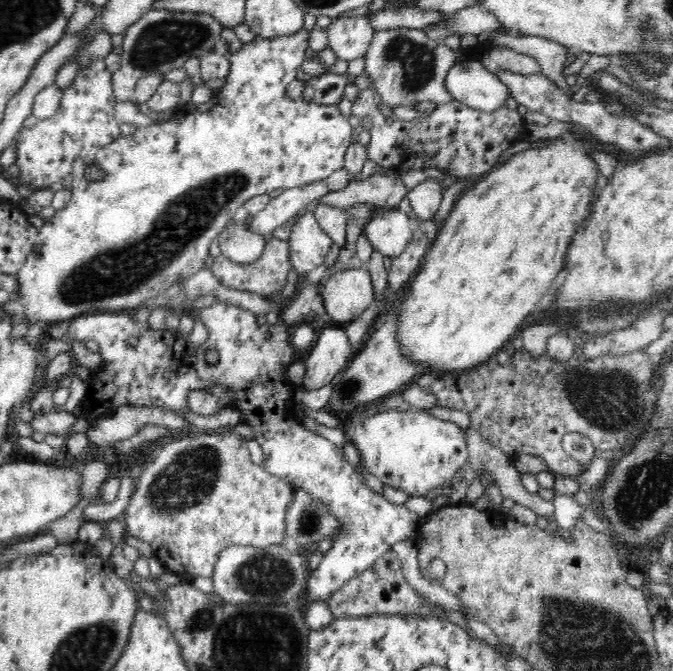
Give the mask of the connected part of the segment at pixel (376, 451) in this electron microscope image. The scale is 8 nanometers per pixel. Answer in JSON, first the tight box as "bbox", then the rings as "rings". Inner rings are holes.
{"bbox":[349,410,468,497],"rings":[[[424,410],[380,411],[374,416],[365,416],[359,422],[349,442],[360,453],[363,466],[370,474],[380,478],[383,484],[406,491],[410,496],[422,497],[432,488],[451,484],[451,478],[461,466],[468,464],[468,451],[463,429],[456,423],[441,420]]]}

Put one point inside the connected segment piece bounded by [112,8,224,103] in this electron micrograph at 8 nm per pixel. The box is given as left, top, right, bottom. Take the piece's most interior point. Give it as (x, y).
(160, 41)

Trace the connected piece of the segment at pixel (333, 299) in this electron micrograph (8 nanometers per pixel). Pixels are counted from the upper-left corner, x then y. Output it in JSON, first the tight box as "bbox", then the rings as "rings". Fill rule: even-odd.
{"bbox":[321,266,375,325],"rings":[[[356,266],[330,275],[321,290],[324,309],[335,325],[346,325],[357,319],[375,300],[369,271]]]}

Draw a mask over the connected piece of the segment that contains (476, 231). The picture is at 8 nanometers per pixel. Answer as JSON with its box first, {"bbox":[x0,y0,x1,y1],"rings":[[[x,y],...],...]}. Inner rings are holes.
{"bbox":[396,135,599,372],"rings":[[[571,135],[565,138],[542,140],[536,144],[536,147],[530,147],[514,154],[502,166],[492,169],[492,172],[485,174],[457,197],[448,217],[440,223],[438,236],[424,256],[422,268],[416,274],[414,281],[410,283],[410,291],[402,302],[404,308],[400,308],[396,314],[399,316],[396,320],[396,343],[402,347],[408,359],[412,359],[420,366],[421,371],[463,372],[487,361],[498,350],[504,348],[523,327],[524,319],[530,316],[531,311],[536,310],[538,302],[550,290],[558,272],[564,268],[564,262],[566,262],[564,254],[572,242],[572,236],[578,232],[578,226],[585,222],[586,216],[590,214],[592,206],[590,202],[594,196],[594,186],[598,182],[599,170],[594,159],[590,157],[590,153],[586,152],[588,150],[586,146],[588,146],[586,140],[576,143],[576,139]]]}

